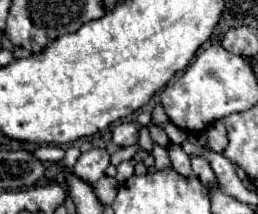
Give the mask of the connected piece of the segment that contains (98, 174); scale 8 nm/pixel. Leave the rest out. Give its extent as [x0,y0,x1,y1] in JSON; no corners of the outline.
[73,149,109,183]

